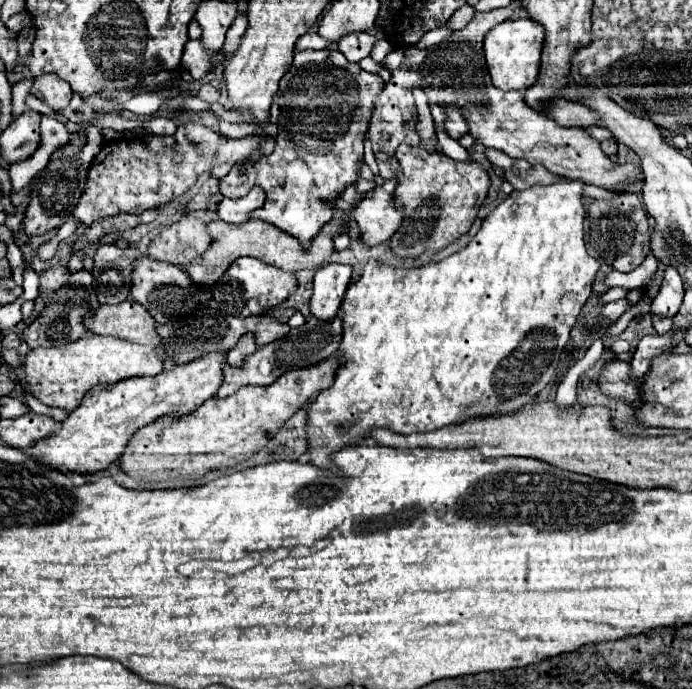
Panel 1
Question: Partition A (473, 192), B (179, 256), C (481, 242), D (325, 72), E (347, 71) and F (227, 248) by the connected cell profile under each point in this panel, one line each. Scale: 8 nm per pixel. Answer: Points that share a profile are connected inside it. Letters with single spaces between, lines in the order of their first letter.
A
B
C
D E
F

